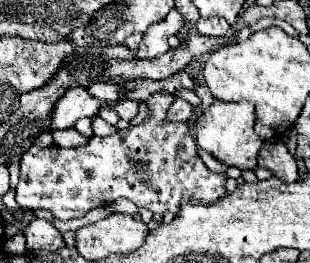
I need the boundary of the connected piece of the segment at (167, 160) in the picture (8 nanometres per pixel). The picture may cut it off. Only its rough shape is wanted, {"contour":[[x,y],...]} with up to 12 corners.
{"contour":[[175,101],[75,149],[33,145],[17,203],[69,221],[119,197],[151,213],[213,203]]}

